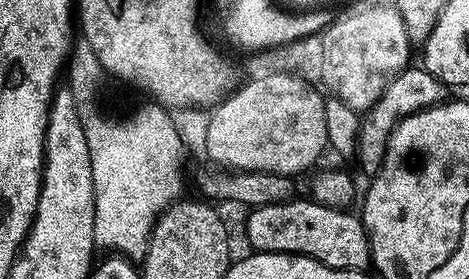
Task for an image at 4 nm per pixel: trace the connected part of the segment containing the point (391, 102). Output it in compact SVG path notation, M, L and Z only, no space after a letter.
M409 66L388 83L386 90L382 90L382 98L374 102L374 106L363 113L358 138L356 139L355 163L360 163L360 168L368 178L376 175L384 166L386 146L392 131L396 129L396 121L405 116L420 112L423 108L432 108L441 103L446 96L446 85L434 74L430 74L422 66Z

